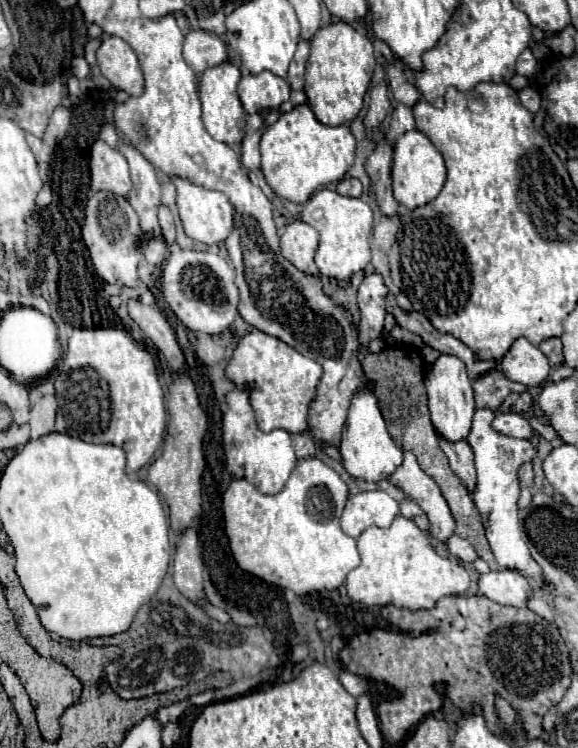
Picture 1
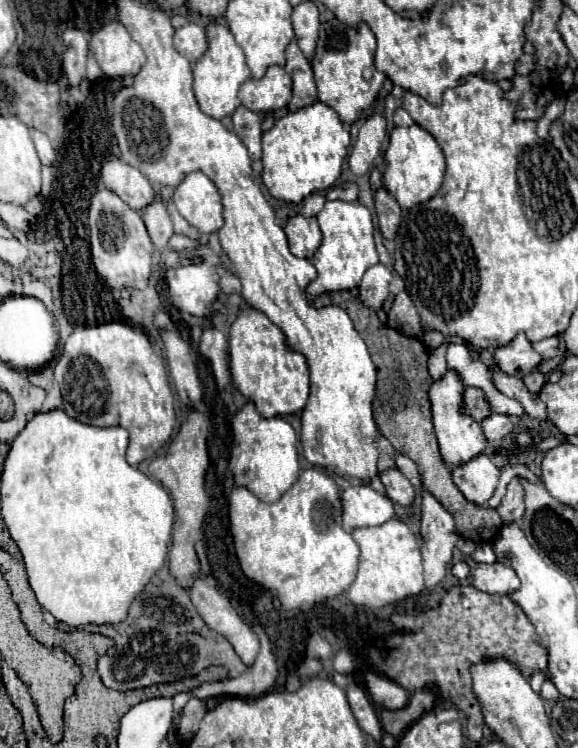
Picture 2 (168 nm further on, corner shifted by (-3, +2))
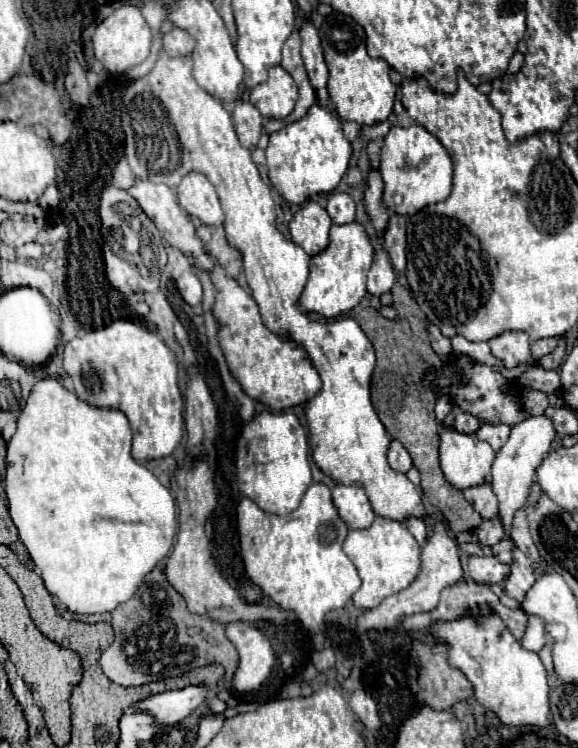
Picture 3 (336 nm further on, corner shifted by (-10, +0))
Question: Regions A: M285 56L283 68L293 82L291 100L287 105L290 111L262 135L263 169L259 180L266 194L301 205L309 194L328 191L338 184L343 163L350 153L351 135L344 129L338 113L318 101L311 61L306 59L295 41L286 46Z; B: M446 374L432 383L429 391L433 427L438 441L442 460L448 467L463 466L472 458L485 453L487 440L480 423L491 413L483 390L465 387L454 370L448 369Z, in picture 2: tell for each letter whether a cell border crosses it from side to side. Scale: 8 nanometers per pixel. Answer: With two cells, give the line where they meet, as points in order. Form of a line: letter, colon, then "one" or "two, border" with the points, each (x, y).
A: two, border (317, 101), (303, 107), (289, 112)
B: two, border (465, 387), (461, 394), (460, 410), (479, 423)

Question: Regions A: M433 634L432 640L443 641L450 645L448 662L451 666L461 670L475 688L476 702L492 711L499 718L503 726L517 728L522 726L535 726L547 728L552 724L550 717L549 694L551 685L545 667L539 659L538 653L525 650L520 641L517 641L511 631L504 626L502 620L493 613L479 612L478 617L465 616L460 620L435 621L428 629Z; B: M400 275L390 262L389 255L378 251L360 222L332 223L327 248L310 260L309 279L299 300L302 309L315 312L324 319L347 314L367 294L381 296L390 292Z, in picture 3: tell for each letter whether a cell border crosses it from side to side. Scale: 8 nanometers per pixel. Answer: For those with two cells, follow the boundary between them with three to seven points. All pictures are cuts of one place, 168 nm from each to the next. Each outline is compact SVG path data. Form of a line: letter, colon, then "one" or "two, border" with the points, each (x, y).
A: one
B: two, border (377, 250), (367, 272), (365, 282), (367, 293)

